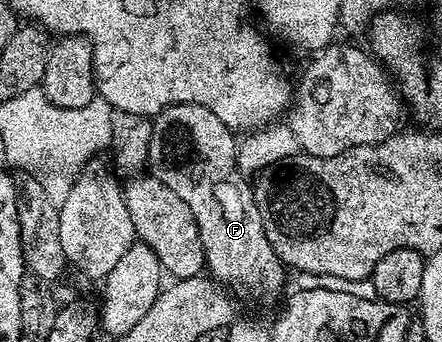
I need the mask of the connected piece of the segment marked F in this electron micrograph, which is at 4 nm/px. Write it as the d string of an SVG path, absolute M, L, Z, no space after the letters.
M174 102L160 114L154 115L151 122L147 166L154 178L173 188L173 192L177 192L177 196L189 204L189 212L193 212L200 232L205 266L210 277L232 291L248 290L253 297L271 302L283 286L285 267L277 252L273 252L269 236L265 236L265 224L255 203L255 191L252 183L239 171L236 149L236 135L228 126L221 124L221 120L217 120L209 108L192 102Z

